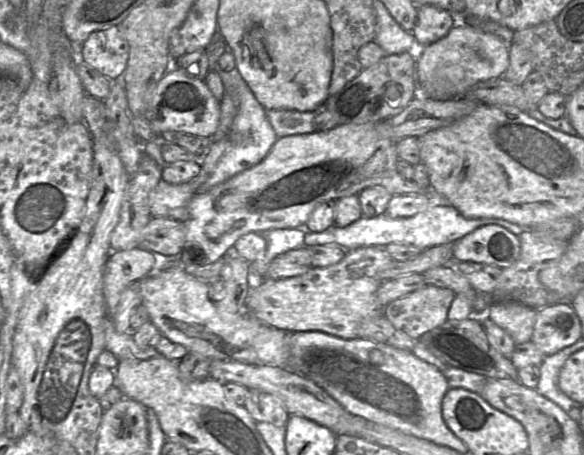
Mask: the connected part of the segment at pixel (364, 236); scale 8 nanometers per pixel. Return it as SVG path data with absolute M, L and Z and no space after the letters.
M433 200L430 207L421 213L409 218L392 219L385 214L374 218L361 217L346 227L333 225L323 232L307 232L303 247L315 245L337 244L346 251L360 247L386 247L392 243L410 245L426 250L444 244L453 244L467 234L485 225L498 225L510 231L517 237L525 230L519 225L503 219L481 218L468 219L463 217L454 207L446 202Z

